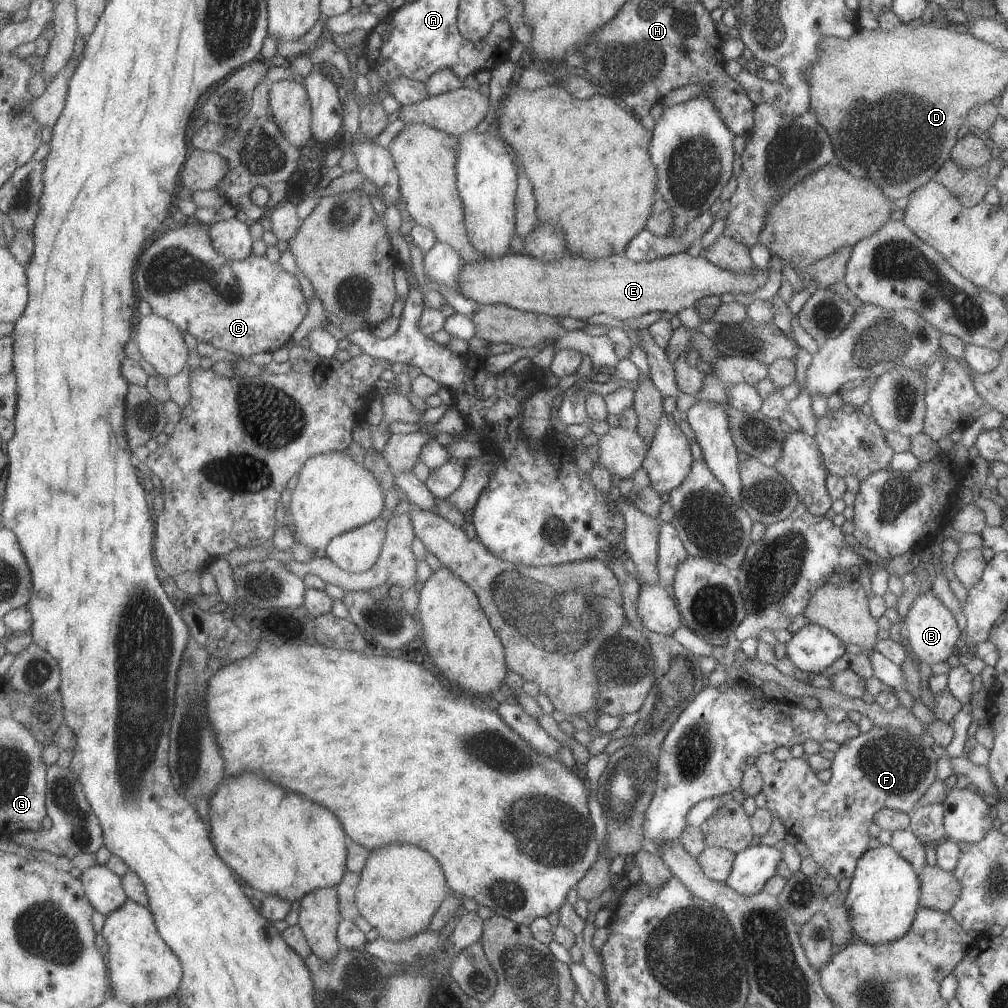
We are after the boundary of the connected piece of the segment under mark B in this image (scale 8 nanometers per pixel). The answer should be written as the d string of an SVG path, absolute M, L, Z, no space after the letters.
M931 590L921 594L916 593L916 597L904 616L902 630L908 640L909 648L914 652L919 662L925 662L929 666L946 660L951 654L955 641L961 636L953 614L931 593Z

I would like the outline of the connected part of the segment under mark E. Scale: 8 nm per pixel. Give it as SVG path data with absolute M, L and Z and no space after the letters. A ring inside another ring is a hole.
M687 251L649 262L635 262L624 254L614 254L604 259L586 259L579 255L563 255L553 262L541 260L539 257L527 254L509 253L500 259L481 259L474 263L464 263L463 271L459 273L458 283L462 287L459 292L468 299L473 299L481 305L505 303L522 311L533 311L560 318L570 316L580 321L589 320L593 314L603 312L623 320L639 317L647 312L670 312L676 315L680 310L692 307L696 300L709 295L718 296L723 293L750 295L767 282L769 266L764 269L755 267L747 272L731 272L722 269L703 257L692 257Z

